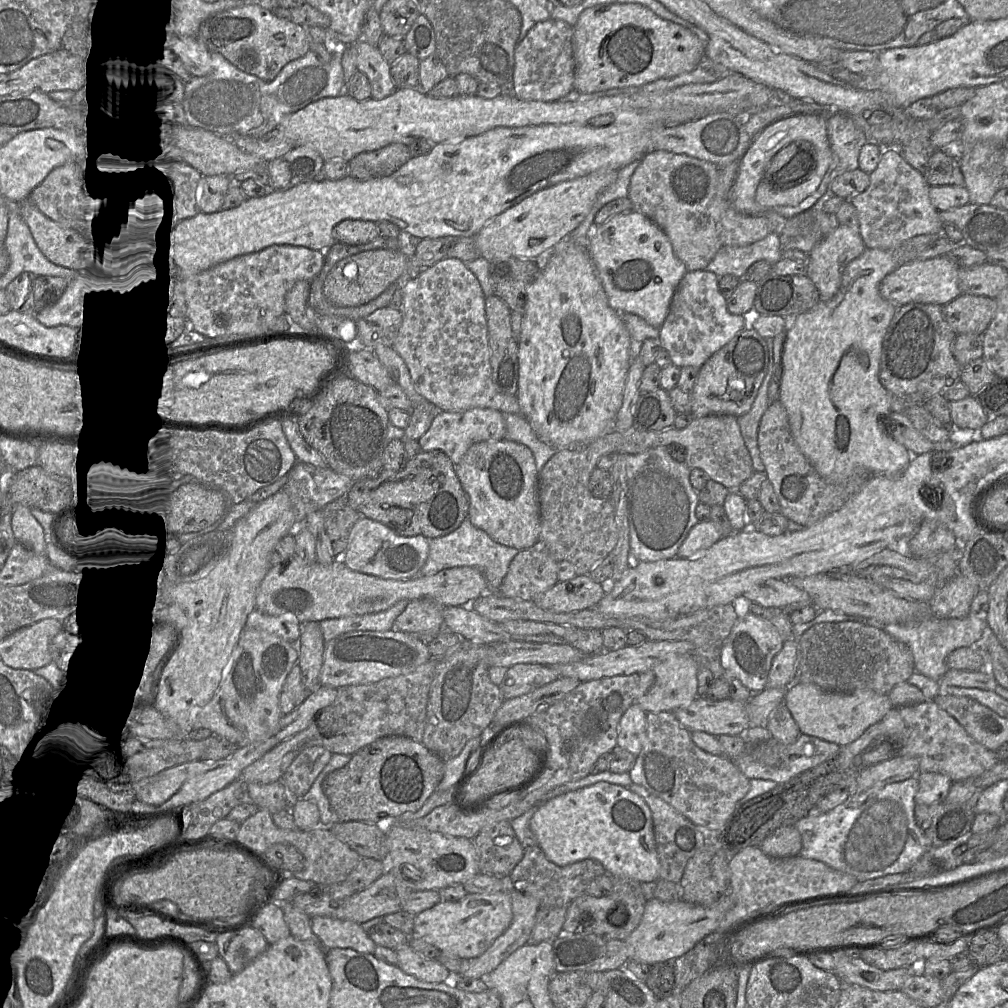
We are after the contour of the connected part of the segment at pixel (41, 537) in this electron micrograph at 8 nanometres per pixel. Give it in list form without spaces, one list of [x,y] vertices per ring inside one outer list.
[[[22,504],[15,505],[12,529],[17,541],[22,542],[37,554],[46,554],[44,528],[34,517],[29,507]]]

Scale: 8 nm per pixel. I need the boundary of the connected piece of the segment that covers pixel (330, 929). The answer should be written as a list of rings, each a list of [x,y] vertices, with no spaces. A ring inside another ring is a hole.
[[[326,916],[311,917],[313,932],[325,949],[347,948],[364,954],[374,954],[377,944],[360,924]]]

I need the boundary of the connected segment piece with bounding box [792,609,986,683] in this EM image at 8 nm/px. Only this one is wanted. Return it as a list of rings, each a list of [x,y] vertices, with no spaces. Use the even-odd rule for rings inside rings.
[[[822,609],[813,621],[804,624],[793,625],[792,631],[795,638],[799,639],[807,630],[809,630],[814,625],[846,621],[855,621],[878,628],[886,632],[894,639],[906,644],[911,649],[913,654],[915,672],[918,672],[939,683],[948,670],[946,664],[948,655],[955,649],[960,647],[977,647],[977,642],[980,641],[986,626],[986,620],[981,620],[971,613],[969,613],[969,616],[963,618],[944,619],[940,620],[940,622],[930,622],[929,620],[926,620],[920,622],[919,624],[901,625],[884,623],[875,618],[847,615],[832,609]]]

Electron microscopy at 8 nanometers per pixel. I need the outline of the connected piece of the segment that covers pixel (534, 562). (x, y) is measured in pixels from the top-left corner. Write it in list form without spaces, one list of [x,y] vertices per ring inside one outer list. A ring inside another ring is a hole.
[[[543,542],[520,550],[511,561],[497,593],[508,598],[532,601],[557,582],[558,562]]]

